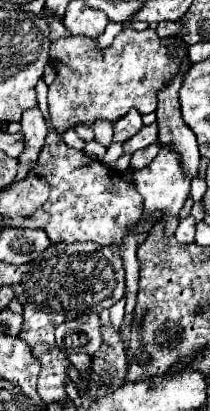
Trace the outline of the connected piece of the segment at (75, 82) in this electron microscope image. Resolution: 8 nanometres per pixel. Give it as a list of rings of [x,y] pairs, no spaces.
[[[125,27],[107,49],[97,49],[97,43],[87,37],[75,37],[67,35],[51,43],[51,65],[57,71],[57,77],[53,85],[49,85],[49,125],[63,137],[67,127],[73,127],[75,123],[91,125],[95,119],[107,119],[117,121],[123,117],[131,107],[135,107],[139,113],[151,113],[157,109],[157,93],[167,81],[171,81],[171,73],[175,73],[177,63],[167,57],[167,47],[161,43],[159,35],[153,29],[135,31]]]

